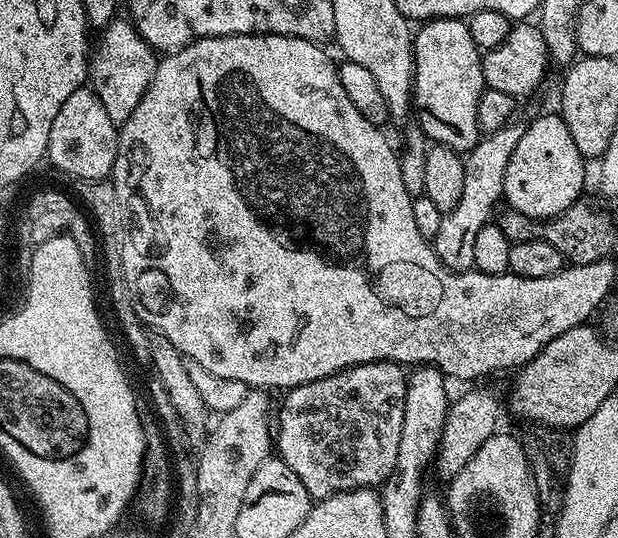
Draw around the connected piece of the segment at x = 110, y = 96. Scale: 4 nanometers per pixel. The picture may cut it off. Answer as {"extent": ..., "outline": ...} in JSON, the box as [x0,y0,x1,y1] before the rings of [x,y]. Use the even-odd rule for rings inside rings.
{"extent":[88,19,158,124],"outline":[[[113,19],[111,25],[105,27],[101,34],[102,46],[97,50],[95,47],[88,60],[90,89],[98,96],[98,100],[102,100],[110,119],[117,124],[123,124],[130,120],[130,112],[138,108],[138,100],[146,96],[146,88],[150,88],[150,80],[156,71],[158,56],[127,19]]]}

